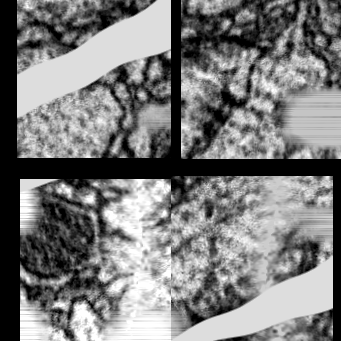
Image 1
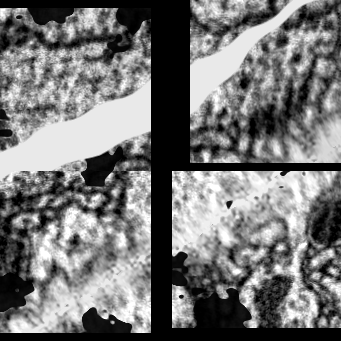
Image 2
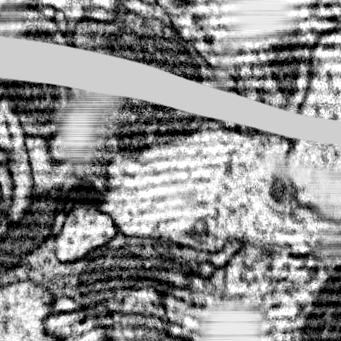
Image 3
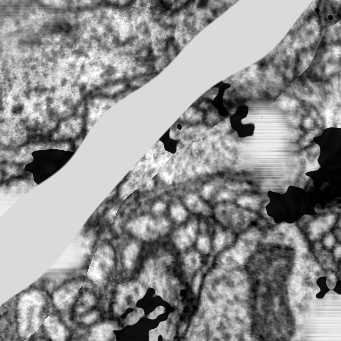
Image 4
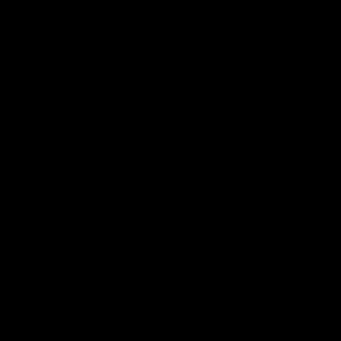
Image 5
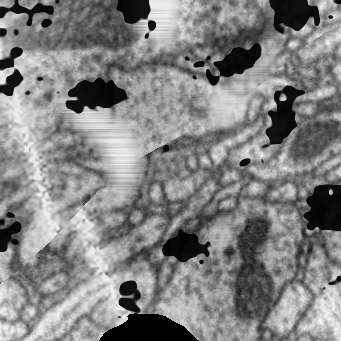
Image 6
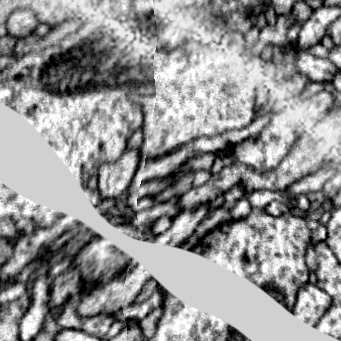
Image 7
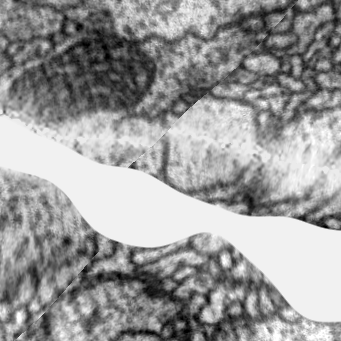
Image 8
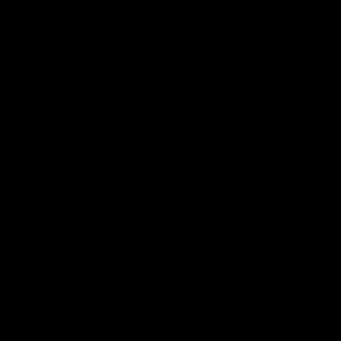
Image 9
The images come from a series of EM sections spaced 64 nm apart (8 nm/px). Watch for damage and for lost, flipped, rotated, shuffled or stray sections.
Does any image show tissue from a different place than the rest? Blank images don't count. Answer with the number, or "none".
3

